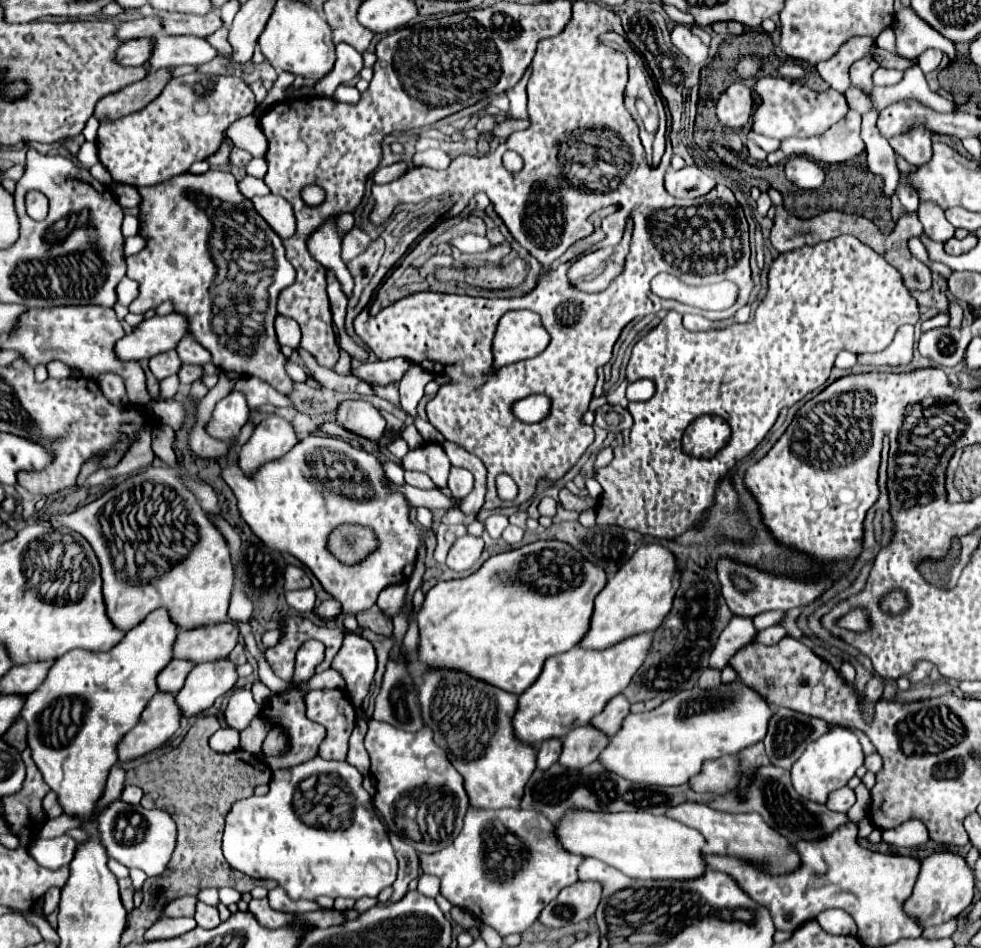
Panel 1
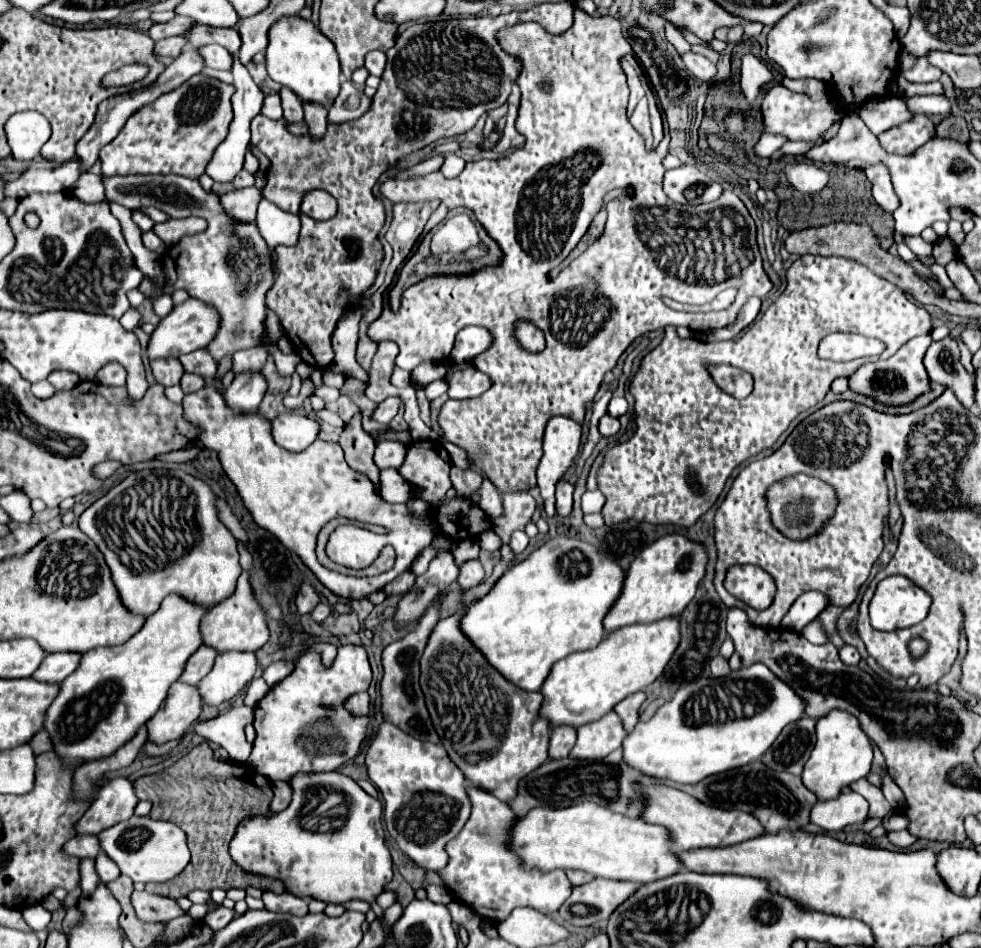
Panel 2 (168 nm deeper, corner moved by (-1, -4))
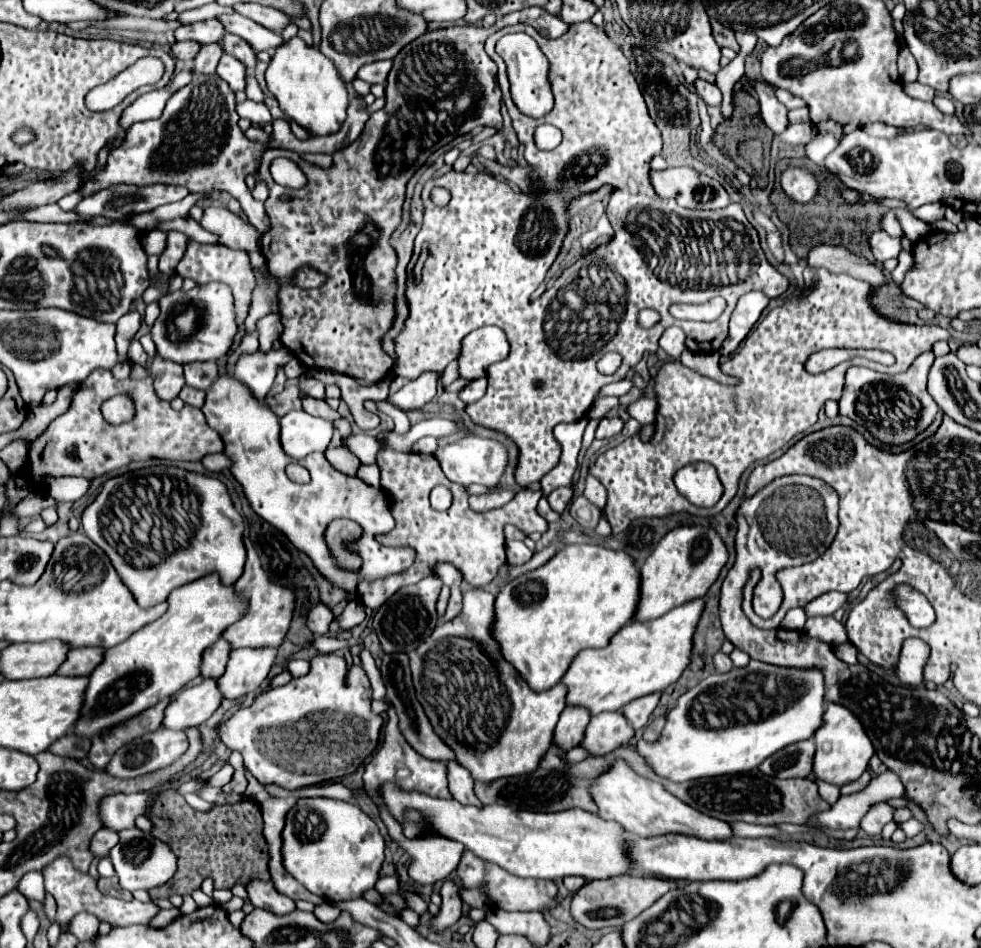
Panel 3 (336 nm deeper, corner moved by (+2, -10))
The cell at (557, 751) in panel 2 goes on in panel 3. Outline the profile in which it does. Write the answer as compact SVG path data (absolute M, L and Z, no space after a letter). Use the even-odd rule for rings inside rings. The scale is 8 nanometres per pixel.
M566 706L564 712L560 714L560 720L558 720L556 730L554 730L554 742L564 750L578 746L584 738L584 730L586 730L588 722L590 722L590 710L588 708Z

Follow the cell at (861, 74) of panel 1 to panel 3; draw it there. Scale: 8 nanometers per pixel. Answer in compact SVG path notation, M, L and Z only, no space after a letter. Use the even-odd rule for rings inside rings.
M896 210L898 218L900 218L900 224L902 224L902 230L906 236L912 238L912 242L916 242L922 234L926 234L930 230L930 226L918 218L914 218L910 212L906 210Z

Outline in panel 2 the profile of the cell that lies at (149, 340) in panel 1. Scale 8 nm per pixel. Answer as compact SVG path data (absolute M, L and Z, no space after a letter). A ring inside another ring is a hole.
M189 298L187 302L175 306L171 310L169 316L165 316L157 328L153 330L149 344L147 344L147 358L155 360L155 358L179 358L183 354L189 354L197 348L205 348L209 344L209 340L215 336L219 328L219 320L217 320L217 312L213 308L209 308L207 304L201 304L199 300Z

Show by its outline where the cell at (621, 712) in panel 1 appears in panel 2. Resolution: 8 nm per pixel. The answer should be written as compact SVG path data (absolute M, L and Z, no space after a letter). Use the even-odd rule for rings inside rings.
M635 692L633 696L627 696L625 700L621 700L621 702L613 708L613 712L621 718L623 728L625 728L627 732L631 732L633 726L637 724L637 716L639 716L639 708L641 708L643 700L645 700L645 694L643 694L643 692Z

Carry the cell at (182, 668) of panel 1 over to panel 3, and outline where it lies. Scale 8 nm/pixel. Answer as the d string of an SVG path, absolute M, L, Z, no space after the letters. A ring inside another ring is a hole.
M220 638L218 642L214 642L206 652L204 652L204 660L202 660L202 676L206 678L220 678L226 670L228 658L230 658L232 646L228 640Z

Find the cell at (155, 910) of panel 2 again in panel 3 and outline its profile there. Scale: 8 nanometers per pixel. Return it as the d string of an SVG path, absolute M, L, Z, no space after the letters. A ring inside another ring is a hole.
M58 856L54 862L44 866L42 874L44 874L46 890L56 898L56 904L58 904L56 922L60 924L62 932L68 932L70 920L80 912L94 914L100 922L108 922L112 928L122 928L122 926L132 926L132 924L148 924L154 918L154 914L158 912L158 906L154 902L146 902L146 904L138 902L138 900L124 902L124 900L118 900L118 898L102 894L96 888L96 878L76 870L68 856Z

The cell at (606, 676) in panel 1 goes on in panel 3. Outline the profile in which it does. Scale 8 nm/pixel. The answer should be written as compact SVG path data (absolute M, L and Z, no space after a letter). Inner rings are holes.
M696 598L656 620L636 620L626 624L604 648L582 650L574 658L570 672L566 672L562 678L562 684L568 686L568 704L580 704L592 714L612 712L622 710L628 702L640 696L660 692L674 684L690 666L692 636L702 610L704 598Z

